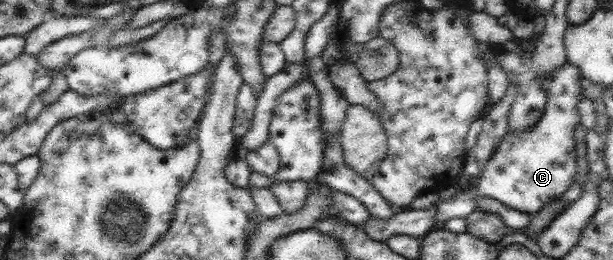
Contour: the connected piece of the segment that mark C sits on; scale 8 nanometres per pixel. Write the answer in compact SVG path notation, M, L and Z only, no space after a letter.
M568 61L542 77L542 86L547 93L543 117L537 125L524 129L522 133L509 129L491 159L486 161L483 173L473 178L471 187L451 199L437 201L435 228L443 227L443 223L456 217L466 218L477 209L477 198L490 197L517 211L534 215L551 200L563 196L577 171L574 133L580 121L577 103L583 99L581 78L580 69Z

